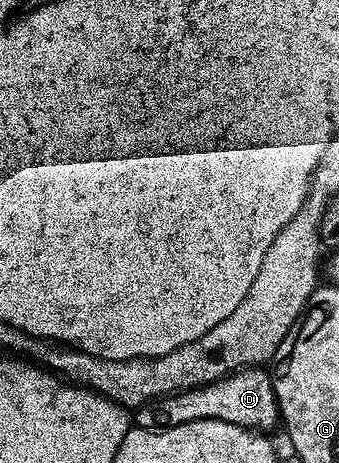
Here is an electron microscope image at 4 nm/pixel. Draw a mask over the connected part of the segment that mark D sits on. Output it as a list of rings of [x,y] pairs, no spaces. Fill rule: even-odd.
[[[262,366],[245,367],[242,371],[232,371],[223,379],[204,387],[193,387],[190,391],[153,399],[143,404],[133,415],[134,426],[150,431],[161,431],[164,427],[176,427],[202,419],[229,421],[238,427],[250,427],[260,433],[270,432],[270,427],[280,422],[279,406],[270,374]]]

